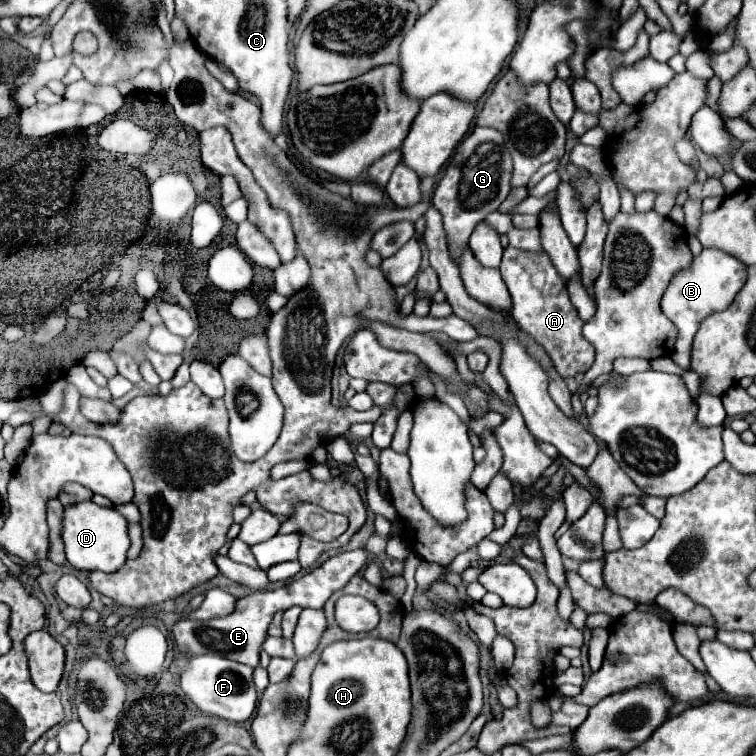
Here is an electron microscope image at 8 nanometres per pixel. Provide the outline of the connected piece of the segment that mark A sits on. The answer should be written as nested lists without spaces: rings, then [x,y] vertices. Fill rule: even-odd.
[[[506,247],[500,273],[512,295],[512,319],[546,349],[560,377],[576,377],[586,373],[594,361],[594,347],[584,339],[584,323],[578,317],[578,311],[568,297],[566,285],[556,273],[548,255]]]

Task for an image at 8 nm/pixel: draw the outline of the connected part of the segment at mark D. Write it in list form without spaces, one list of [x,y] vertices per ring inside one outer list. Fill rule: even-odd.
[[[92,501],[64,507],[62,541],[66,545],[68,563],[80,571],[98,571],[100,569],[104,573],[112,573],[124,565],[126,551],[130,547],[126,519],[112,507],[110,509],[98,507]]]

